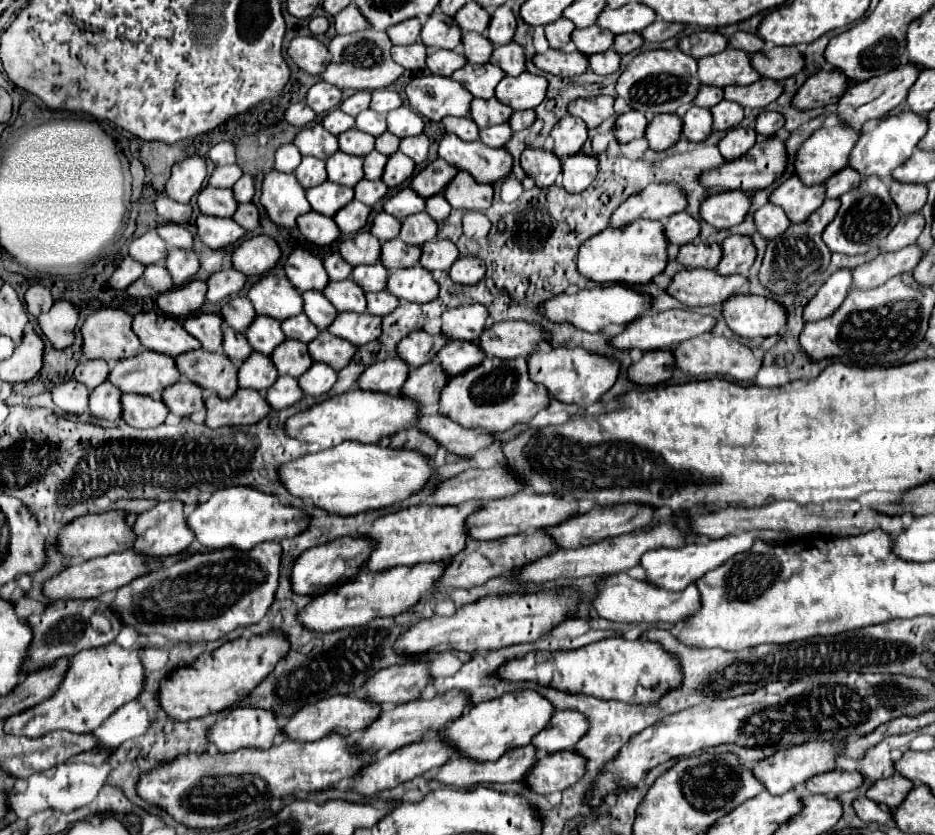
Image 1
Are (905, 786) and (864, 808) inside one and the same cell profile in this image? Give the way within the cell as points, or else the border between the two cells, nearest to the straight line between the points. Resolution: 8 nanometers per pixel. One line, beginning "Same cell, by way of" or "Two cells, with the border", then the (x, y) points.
Two cells, with the border (866, 796), (869, 799), (876, 801), (877, 803), (885, 804), (887, 807), (889, 807), (890, 810), (893, 811)

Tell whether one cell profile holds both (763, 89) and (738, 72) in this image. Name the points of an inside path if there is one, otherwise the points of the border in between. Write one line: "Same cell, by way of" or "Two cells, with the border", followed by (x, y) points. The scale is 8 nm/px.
Two cells, with the border (723, 88), (731, 85), (751, 85), (751, 83), (755, 83), (755, 81), (759, 81), (759, 79), (762, 78)

